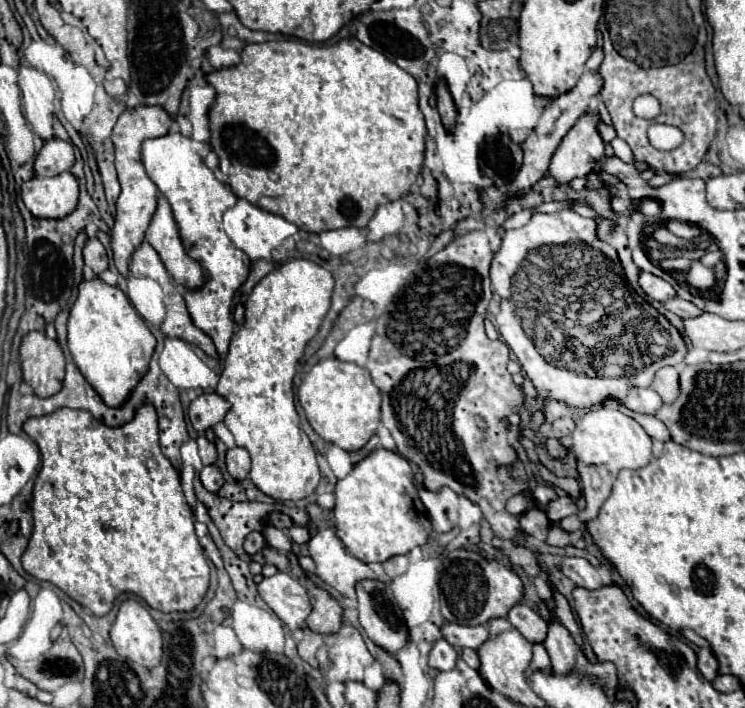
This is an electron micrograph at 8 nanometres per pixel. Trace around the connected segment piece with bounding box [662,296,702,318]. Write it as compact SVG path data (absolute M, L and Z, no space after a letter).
M670 298L668 302L662 302L664 304L664 308L666 310L670 310L670 312L674 312L674 314L678 314L680 318L692 318L692 316L698 316L702 310L700 308L696 308L692 302L688 302L688 300L682 300L682 298Z

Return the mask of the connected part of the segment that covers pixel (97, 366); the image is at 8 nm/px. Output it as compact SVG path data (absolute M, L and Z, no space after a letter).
M100 278L80 282L78 298L70 308L70 318L68 318L68 350L76 366L84 374L84 378L92 384L92 388L102 396L102 400L108 406L120 406L130 396L132 388L140 382L140 378L148 370L148 362L152 358L154 346L156 346L156 338L152 336L144 320L138 316L126 294L118 286L110 286Z

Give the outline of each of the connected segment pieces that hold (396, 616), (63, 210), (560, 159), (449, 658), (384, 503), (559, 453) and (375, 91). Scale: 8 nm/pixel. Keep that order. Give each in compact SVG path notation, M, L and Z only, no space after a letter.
M360 580L356 584L356 594L358 594L358 612L360 612L362 628L366 630L370 640L374 640L378 646L394 654L406 642L406 624L400 624L402 610L394 600L392 590L380 580Z
M70 172L52 178L34 176L22 184L22 200L36 218L64 218L78 202L78 182Z
M584 114L562 138L552 156L548 176L558 184L570 184L576 176L588 176L604 156L604 142L596 132L598 114Z
M440 638L434 642L430 652L430 668L452 670L456 666L456 658L458 658L458 652L444 638Z
M378 448L376 452L368 454L364 460L354 464L352 472L338 480L334 490L334 526L338 538L344 542L344 546L362 562L384 562L396 554L406 554L414 546L422 546L428 540L428 534L432 530L428 512L419 498L418 490L414 486L414 474L404 456L392 450Z
M546 438L544 440L544 448L548 450L548 454L552 456L552 458L564 458L566 454L568 454L568 448L562 444L562 440L558 440L558 438Z
M342 38L336 44L308 44L302 40L274 40L274 42L262 42L262 44L246 44L240 52L240 64L232 68L218 68L206 74L206 82L216 90L216 100L208 112L210 120L210 144L212 150L220 156L220 166L224 174L228 176L228 184L232 192L238 198L248 200L250 204L268 210L272 214L284 216L288 222L296 224L298 228L306 232L324 232L332 228L344 228L344 226L356 226L364 228L376 208L380 204L386 204L390 200L398 200L408 194L410 186L416 182L416 176L420 174L422 162L424 162L424 116L418 108L418 86L416 80L396 66L392 60L384 58L378 50L372 50L370 46L362 44L358 38Z

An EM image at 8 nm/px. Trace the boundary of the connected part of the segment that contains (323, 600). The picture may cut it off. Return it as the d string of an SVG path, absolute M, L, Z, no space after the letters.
M310 588L308 590L310 602L312 602L312 612L308 616L308 628L312 632L320 634L330 634L338 632L342 626L342 606L338 600L334 600L324 588Z

